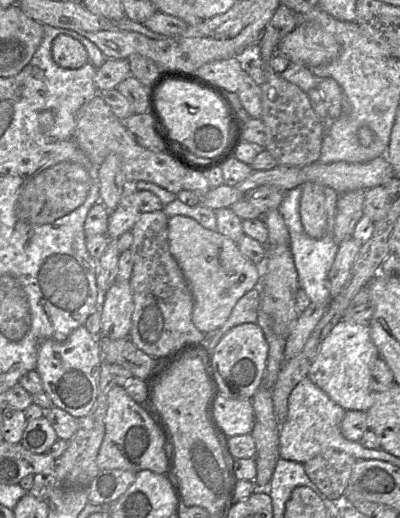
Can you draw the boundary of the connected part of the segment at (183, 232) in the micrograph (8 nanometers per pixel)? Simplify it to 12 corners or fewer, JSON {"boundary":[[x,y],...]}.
{"boundary":[[193,218],[168,243],[193,296],[192,322],[219,329],[261,266]]}

